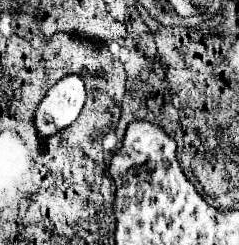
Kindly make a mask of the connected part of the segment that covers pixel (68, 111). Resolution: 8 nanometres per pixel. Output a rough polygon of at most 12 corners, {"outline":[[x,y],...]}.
{"outline":[[77,74],[49,88],[35,114],[47,138],[71,126],[87,92]]}

